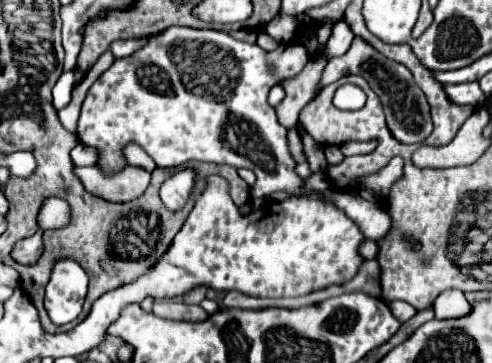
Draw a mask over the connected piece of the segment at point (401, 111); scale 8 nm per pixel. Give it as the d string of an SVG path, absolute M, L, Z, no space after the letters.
M354 37L352 45L344 55L328 60L320 87L326 87L326 85L349 74L362 75L370 83L372 91L378 93L384 113L386 113L388 129L400 143L422 143L432 133L432 119L430 119L428 101L426 101L424 93L418 89L418 85L414 83L412 73L404 65L386 59L370 43L362 41L360 37Z

